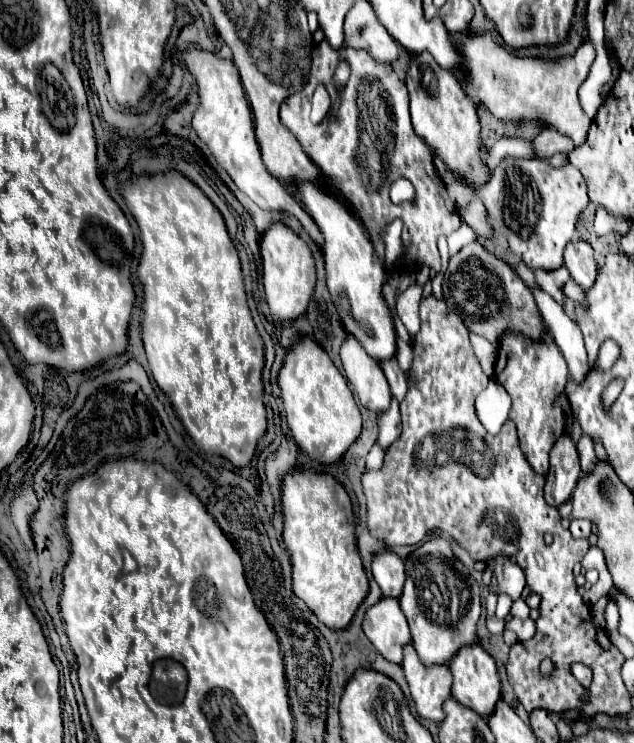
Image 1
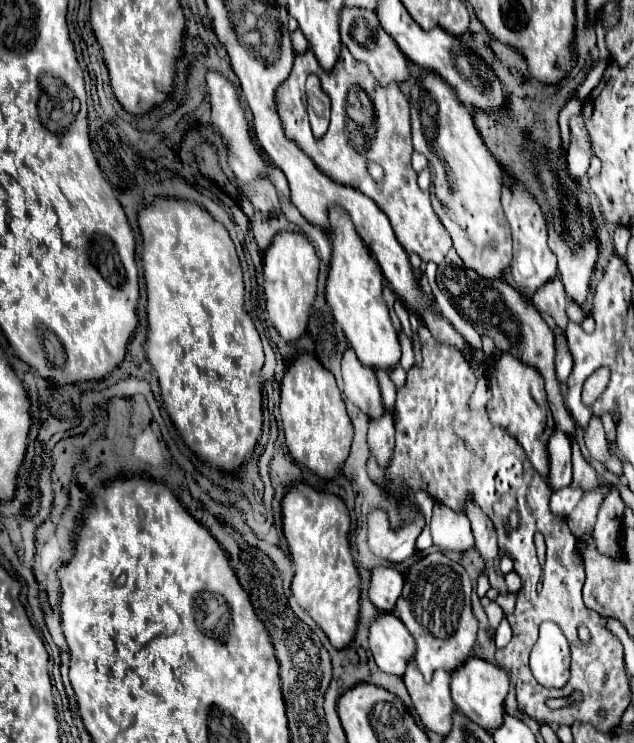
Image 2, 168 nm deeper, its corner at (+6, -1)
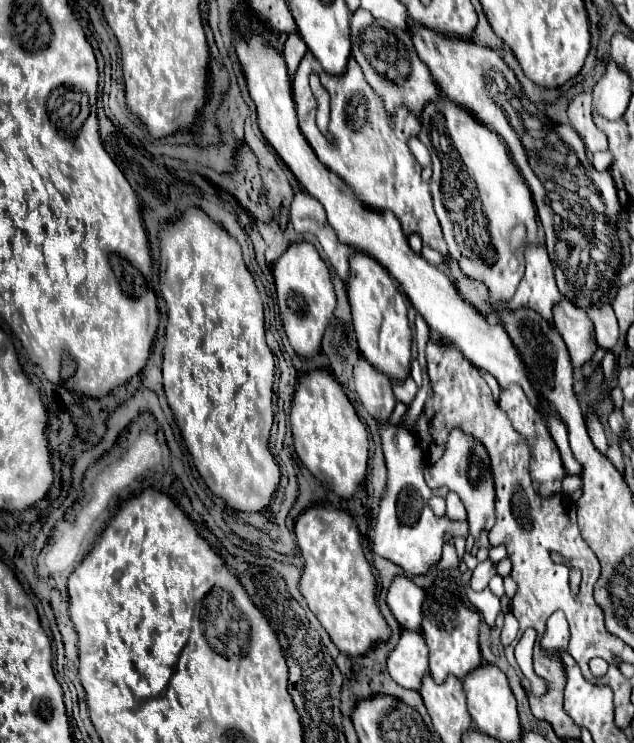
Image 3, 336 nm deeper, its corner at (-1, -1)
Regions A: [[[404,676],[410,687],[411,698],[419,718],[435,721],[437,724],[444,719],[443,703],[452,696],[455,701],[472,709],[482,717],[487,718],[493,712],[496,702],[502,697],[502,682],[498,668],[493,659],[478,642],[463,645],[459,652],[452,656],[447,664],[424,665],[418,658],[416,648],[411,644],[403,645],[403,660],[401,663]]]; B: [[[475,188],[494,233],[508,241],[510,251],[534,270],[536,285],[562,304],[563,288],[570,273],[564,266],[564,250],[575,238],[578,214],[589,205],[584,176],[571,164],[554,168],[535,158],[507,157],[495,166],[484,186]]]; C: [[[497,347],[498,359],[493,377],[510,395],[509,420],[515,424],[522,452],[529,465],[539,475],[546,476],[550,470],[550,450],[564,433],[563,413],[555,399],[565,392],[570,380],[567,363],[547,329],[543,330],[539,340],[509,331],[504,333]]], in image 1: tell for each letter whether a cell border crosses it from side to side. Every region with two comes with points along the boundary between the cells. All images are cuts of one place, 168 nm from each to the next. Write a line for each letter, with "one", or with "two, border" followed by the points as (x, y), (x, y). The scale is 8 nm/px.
A: two, border (447, 664), (452, 678), (450, 685), (451, 695)
B: two, border (563, 266), (552, 269), (536, 268), (534, 270)
C: one

